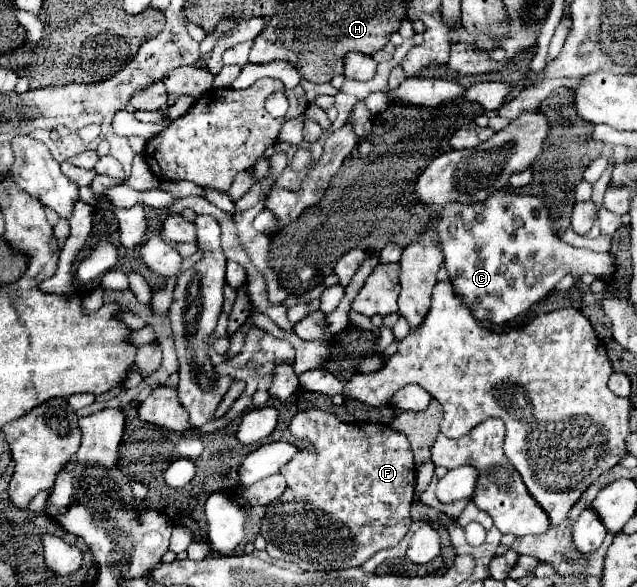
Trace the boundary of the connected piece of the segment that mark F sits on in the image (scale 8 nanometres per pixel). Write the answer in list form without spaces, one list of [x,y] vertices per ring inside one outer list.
[[[306,409],[306,411],[300,411],[292,417],[292,423],[290,423],[290,433],[296,437],[296,439],[306,439],[314,449],[310,451],[300,451],[290,463],[286,463],[282,467],[282,475],[286,477],[286,491],[280,499],[272,501],[268,507],[266,507],[266,515],[262,519],[262,527],[260,527],[260,535],[266,539],[268,547],[268,555],[274,557],[274,559],[282,559],[282,561],[292,561],[296,565],[300,565],[300,569],[304,571],[318,571],[318,569],[324,569],[324,571],[330,571],[330,569],[348,569],[348,567],[360,567],[366,559],[370,559],[372,555],[376,555],[378,551],[382,549],[390,549],[390,547],[396,547],[404,535],[408,533],[408,527],[412,523],[410,519],[410,505],[414,501],[414,457],[412,457],[412,451],[410,451],[410,441],[406,439],[406,435],[402,435],[400,431],[394,431],[390,429],[388,425],[380,425],[380,423],[342,423],[336,415],[328,413],[328,411],[322,411],[322,409]]]

